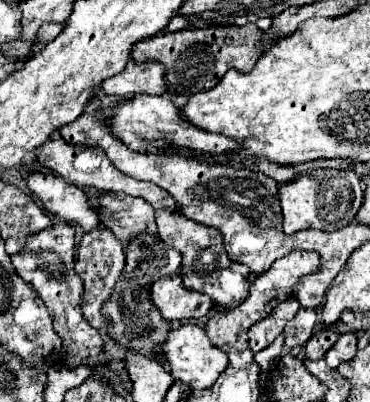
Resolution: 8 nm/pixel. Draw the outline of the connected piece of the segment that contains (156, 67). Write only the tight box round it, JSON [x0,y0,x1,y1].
[100,60,168,96]

